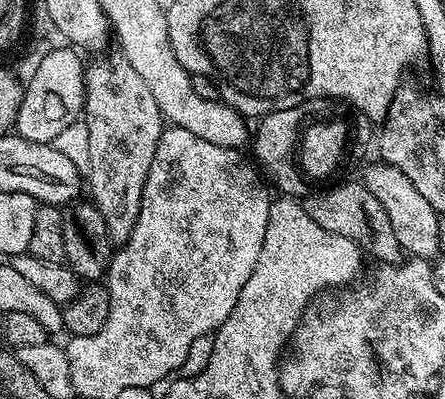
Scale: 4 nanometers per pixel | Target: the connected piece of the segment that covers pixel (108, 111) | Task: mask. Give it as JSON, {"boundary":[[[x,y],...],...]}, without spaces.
{"boundary":[[[121,53],[114,54],[92,58],[95,60],[86,64],[81,123],[87,126],[87,163],[91,168],[86,168],[85,183],[89,191],[91,187],[90,198],[101,217],[105,217],[112,244],[122,245],[133,233],[133,225],[137,225],[145,181],[165,130],[165,120],[161,109],[157,109],[157,101],[153,101],[153,93],[149,93],[133,65]]]}

